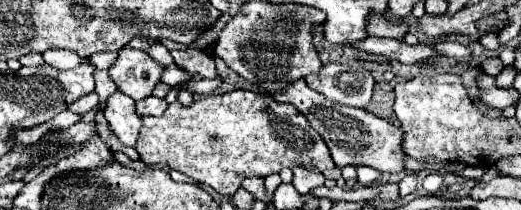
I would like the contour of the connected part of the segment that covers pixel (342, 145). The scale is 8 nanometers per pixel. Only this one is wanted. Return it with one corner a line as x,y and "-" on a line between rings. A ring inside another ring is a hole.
303,79
293,81
289,87
285,87
281,93
275,93
273,99
277,103
291,103
295,105
311,123
311,127
323,137
323,141
327,143
333,161
339,169
343,169
345,165
367,165
373,167
381,173
401,173
405,171
405,153
403,153
403,129
391,125
389,121
365,111
365,109
357,109
357,107
347,107
347,105
339,105
327,97
323,97
321,93
313,91
307,87
307,83

